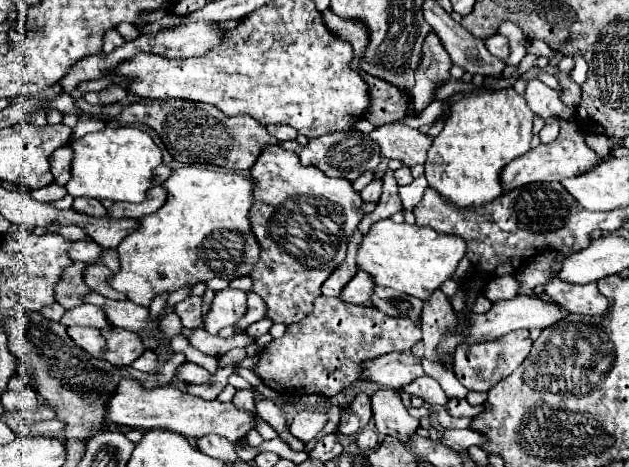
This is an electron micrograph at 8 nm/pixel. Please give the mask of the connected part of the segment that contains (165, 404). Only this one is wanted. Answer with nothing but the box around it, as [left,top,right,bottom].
[106,379,256,443]

